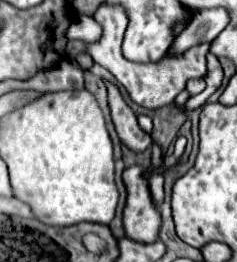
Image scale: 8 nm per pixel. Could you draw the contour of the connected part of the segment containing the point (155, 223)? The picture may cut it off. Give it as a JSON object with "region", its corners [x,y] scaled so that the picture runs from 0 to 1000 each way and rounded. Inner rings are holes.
{"region":[[[549,634],[515,679],[540,718],[540,763],[523,794],[523,870],[540,908],[574,924],[658,924],[675,893],[684,824],[650,786],[608,634]]]}

